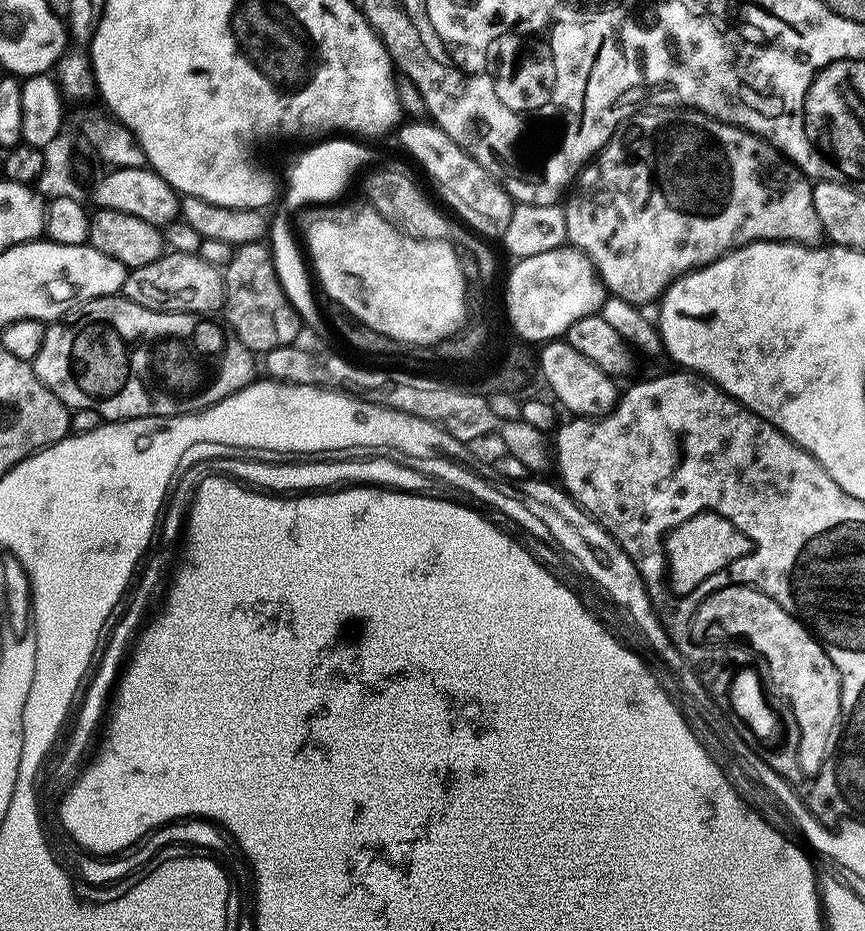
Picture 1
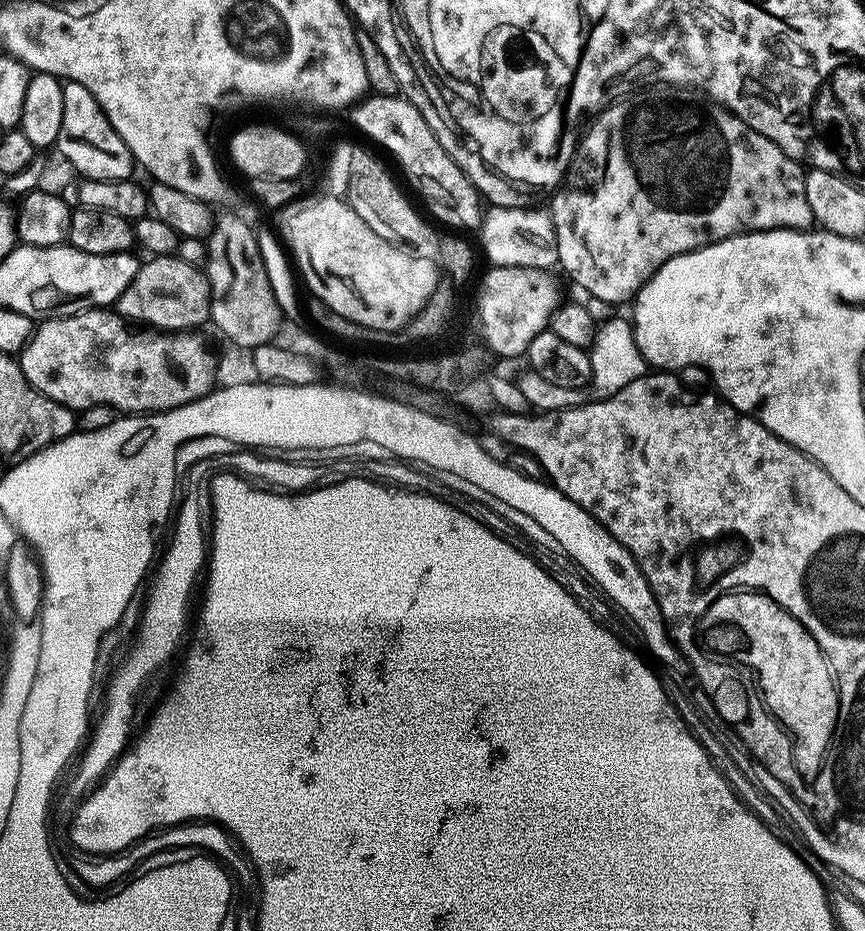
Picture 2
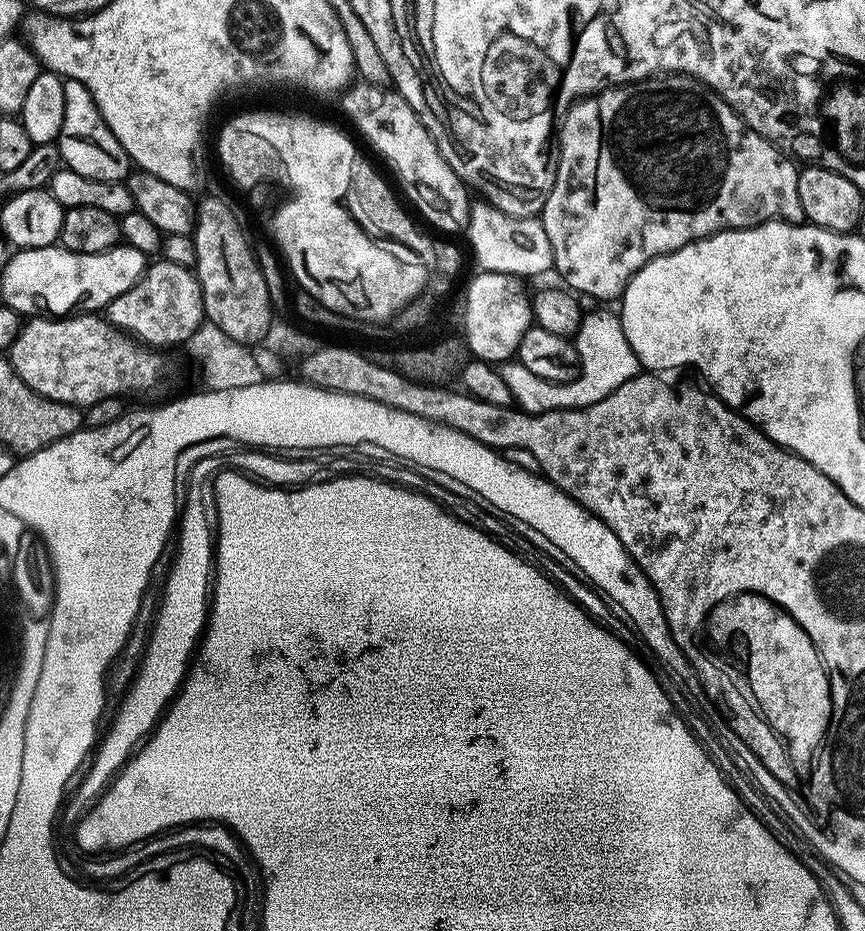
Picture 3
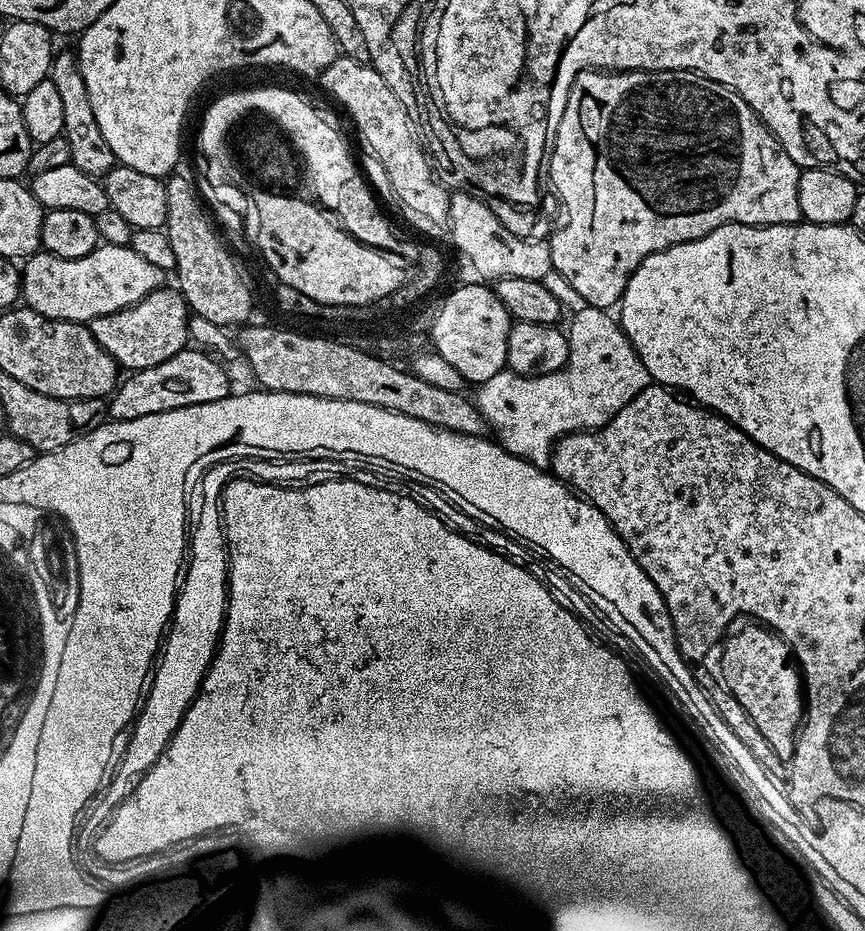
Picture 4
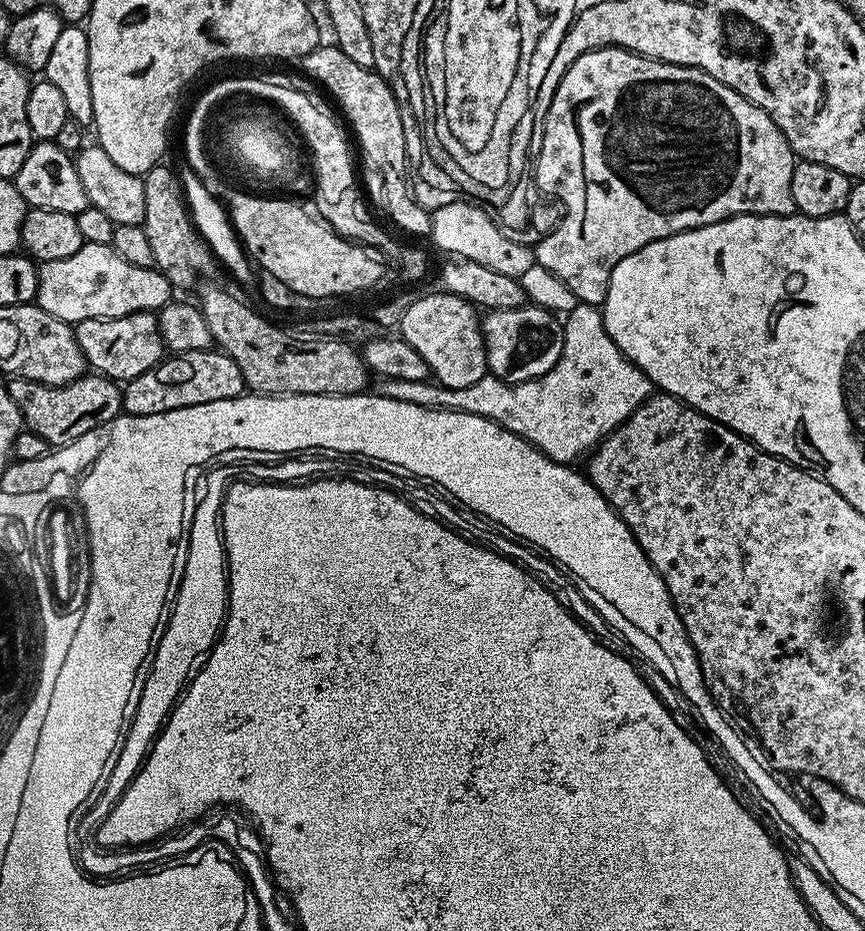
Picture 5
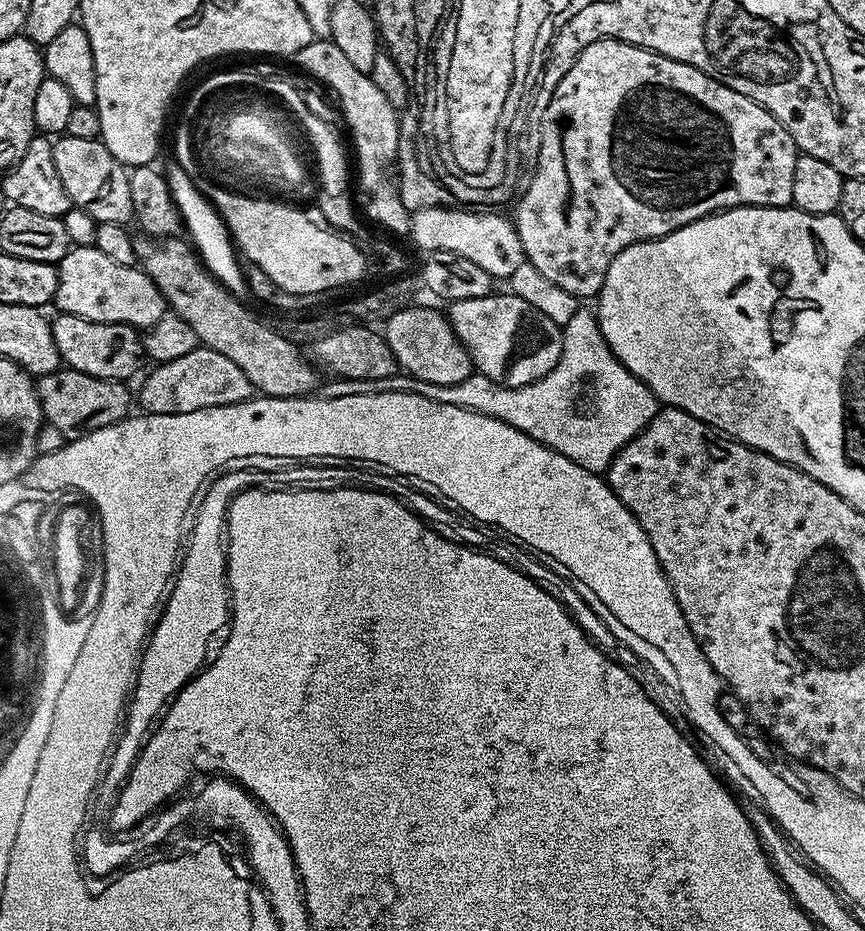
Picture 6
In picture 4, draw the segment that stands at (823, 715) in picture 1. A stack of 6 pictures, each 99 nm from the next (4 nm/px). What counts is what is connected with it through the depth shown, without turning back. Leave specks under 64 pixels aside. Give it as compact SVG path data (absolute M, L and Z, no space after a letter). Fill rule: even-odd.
M773 629L769 631L744 630L738 638L728 642L728 654L734 654L738 664L738 696L746 706L747 716L755 728L770 743L774 752L785 762L794 754L794 734L802 720L804 696L802 680L790 656L787 644ZM734 650L734 652L732 652Z

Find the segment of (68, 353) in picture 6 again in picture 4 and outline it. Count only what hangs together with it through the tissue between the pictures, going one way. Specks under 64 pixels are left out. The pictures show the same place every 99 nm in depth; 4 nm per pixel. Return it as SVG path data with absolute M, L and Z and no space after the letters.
M168 287L155 288L146 294L146 298L131 304L129 308L119 308L117 312L87 321L88 329L94 334L98 346L114 357L121 369L139 370L158 366L158 362L166 362L166 358L174 358L174 354L189 347L189 306L175 287Z

